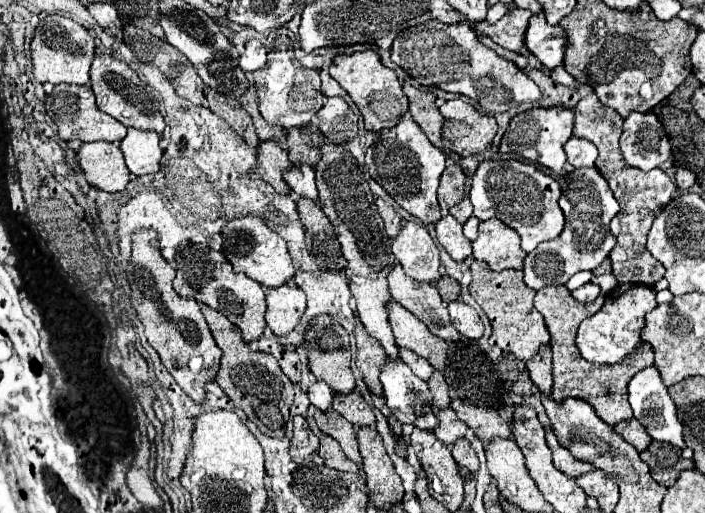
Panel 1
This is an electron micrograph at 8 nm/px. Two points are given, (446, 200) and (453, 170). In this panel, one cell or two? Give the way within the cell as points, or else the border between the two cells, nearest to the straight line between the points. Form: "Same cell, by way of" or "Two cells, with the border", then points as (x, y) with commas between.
Same cell, by way of (452, 183)

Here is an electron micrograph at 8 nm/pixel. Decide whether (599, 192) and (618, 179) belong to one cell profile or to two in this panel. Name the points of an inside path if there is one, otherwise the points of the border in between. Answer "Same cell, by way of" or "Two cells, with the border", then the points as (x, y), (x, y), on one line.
Two cells, with the border (595, 166), (609, 184), (615, 199), (617, 199), (620, 205), (620, 211), (610, 222), (610, 230), (617, 238), (617, 244), (609, 253), (609, 258)

